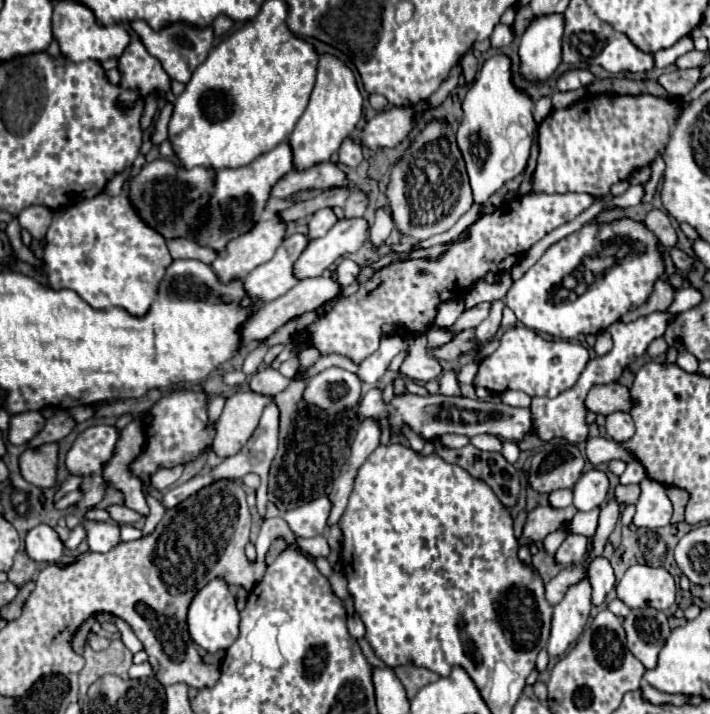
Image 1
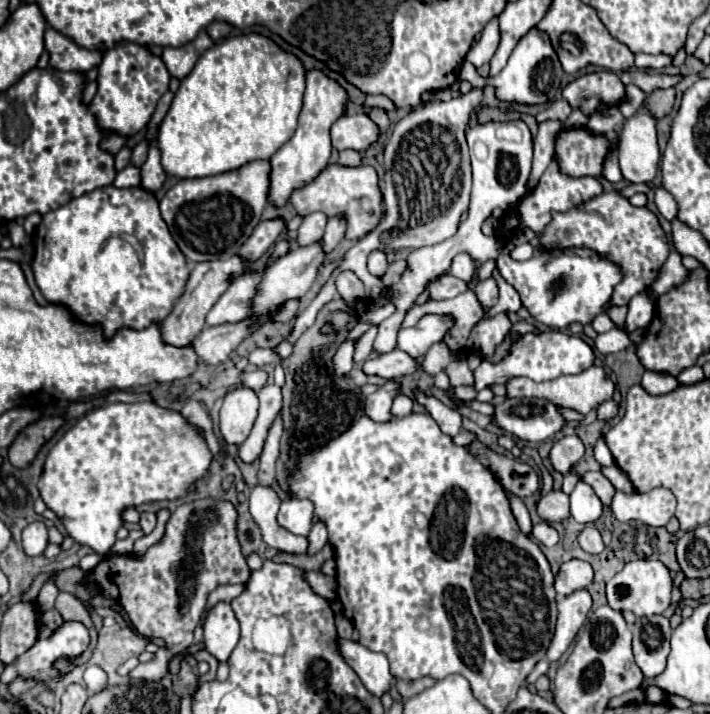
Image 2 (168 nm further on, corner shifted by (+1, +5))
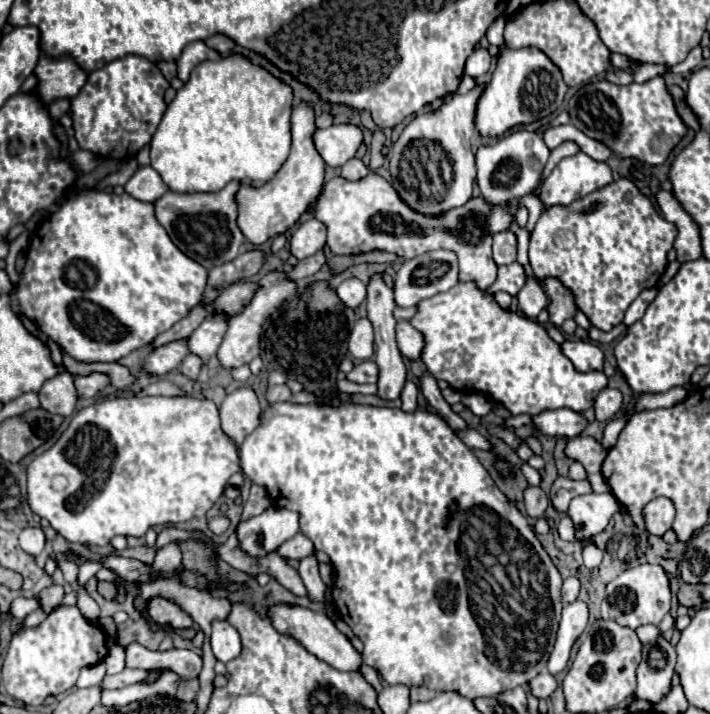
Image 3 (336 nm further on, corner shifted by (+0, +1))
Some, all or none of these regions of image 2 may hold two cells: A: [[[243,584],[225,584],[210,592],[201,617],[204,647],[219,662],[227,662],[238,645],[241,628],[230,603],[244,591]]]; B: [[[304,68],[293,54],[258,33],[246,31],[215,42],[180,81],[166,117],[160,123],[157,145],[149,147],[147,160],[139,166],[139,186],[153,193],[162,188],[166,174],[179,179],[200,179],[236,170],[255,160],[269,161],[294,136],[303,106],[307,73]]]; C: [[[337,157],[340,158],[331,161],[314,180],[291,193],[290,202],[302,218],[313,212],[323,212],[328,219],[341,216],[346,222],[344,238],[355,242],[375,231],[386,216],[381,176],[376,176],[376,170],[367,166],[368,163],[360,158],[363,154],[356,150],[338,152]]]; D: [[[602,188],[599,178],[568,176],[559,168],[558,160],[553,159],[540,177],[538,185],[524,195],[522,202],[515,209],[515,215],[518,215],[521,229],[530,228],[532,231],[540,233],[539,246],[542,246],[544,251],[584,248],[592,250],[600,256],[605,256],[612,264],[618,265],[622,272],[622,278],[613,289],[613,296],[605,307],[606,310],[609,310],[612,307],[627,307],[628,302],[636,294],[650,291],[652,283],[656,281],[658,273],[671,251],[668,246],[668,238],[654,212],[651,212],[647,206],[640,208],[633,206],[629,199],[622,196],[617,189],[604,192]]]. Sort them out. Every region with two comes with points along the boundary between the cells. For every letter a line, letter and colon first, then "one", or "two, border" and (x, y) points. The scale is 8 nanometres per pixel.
A: two, border (228, 602), (218, 601), (206, 613), (202, 622)
B: two, border (157, 145), (161, 168), (166, 173)
C: two, border (336, 161), (342, 165), (349, 166), (364, 163)
D: two, border (602, 190), (598, 195), (579, 203), (569, 210), (555, 210), (541, 230), (541, 233)

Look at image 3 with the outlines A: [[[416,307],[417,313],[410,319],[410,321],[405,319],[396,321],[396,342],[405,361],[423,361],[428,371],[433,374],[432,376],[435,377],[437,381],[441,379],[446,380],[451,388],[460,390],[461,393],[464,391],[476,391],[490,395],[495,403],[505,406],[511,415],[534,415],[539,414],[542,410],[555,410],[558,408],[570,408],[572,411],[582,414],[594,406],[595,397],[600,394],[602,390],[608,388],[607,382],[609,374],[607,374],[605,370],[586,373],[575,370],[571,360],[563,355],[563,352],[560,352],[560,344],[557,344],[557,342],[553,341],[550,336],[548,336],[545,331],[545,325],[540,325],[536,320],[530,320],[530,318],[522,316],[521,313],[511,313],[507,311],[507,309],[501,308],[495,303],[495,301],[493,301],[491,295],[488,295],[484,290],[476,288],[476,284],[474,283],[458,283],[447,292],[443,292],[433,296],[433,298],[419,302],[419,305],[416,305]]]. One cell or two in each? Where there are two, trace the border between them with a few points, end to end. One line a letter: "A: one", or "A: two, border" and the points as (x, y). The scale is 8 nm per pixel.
A: two, border (410, 321), (424, 337), (425, 345), (420, 355), (421, 359)

